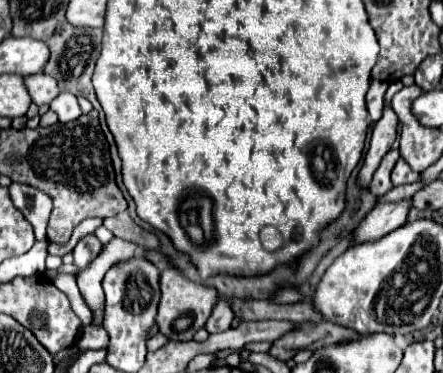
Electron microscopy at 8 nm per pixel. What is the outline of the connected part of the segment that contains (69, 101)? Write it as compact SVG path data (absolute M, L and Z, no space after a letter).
M61 92L51 102L51 110L55 110L59 114L59 122L73 122L83 114L81 108L79 108L77 98L73 94L69 94L69 92Z

